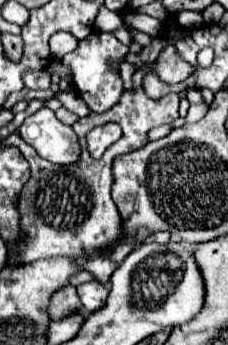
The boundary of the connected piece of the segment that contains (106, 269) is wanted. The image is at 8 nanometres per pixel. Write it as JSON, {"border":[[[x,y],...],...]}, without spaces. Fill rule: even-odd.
{"border":[[[95,256],[93,260],[87,260],[87,264],[83,268],[89,270],[101,284],[105,284],[117,266],[109,260],[109,256]]]}

